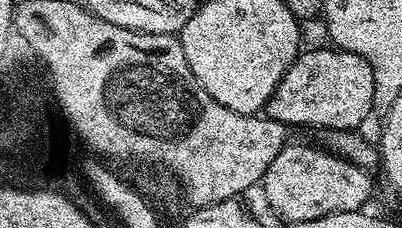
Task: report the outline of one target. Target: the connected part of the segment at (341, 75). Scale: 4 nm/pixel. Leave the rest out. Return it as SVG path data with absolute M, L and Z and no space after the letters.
M338 48L331 50L307 50L304 49L296 58L295 63L285 72L285 76L277 84L273 96L265 107L266 117L283 122L289 128L295 126L315 126L316 131L320 130L359 130L362 122L370 114L373 114L373 72L375 69L368 64L361 56L353 52L345 52Z

